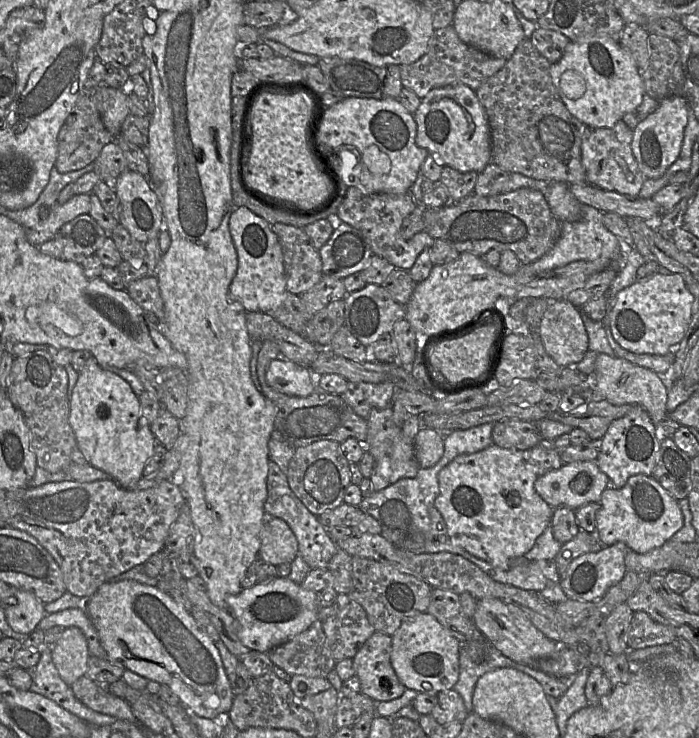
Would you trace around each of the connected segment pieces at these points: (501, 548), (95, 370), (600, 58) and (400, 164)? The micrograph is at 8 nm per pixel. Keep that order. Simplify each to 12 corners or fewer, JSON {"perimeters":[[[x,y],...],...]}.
{"perimeters":[[[523,451],[438,474],[451,541],[508,570],[551,525]],[[91,356],[69,423],[87,462],[133,489],[157,439],[130,384]],[[571,41],[550,67],[571,115],[613,128],[641,105],[642,73],[621,43]],[[344,97],[318,139],[343,187],[409,193],[430,154],[395,98]]]}

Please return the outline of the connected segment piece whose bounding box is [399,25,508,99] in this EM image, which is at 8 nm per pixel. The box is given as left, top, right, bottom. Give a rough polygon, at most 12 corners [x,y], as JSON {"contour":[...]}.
{"contour":[[434,30],[427,52],[399,65],[403,87],[423,99],[432,89],[476,91],[503,68],[460,40]]}

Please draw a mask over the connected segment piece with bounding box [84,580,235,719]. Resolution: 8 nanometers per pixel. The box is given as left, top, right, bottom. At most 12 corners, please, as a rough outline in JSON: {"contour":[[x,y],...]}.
{"contour":[[156,586],[84,610],[111,663],[214,719],[235,695],[214,641]]}

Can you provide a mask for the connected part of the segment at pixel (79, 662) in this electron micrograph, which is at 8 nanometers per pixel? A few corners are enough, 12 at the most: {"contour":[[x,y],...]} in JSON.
{"contour":[[64,629],[52,646],[66,684],[86,675],[90,653],[81,629]]}

